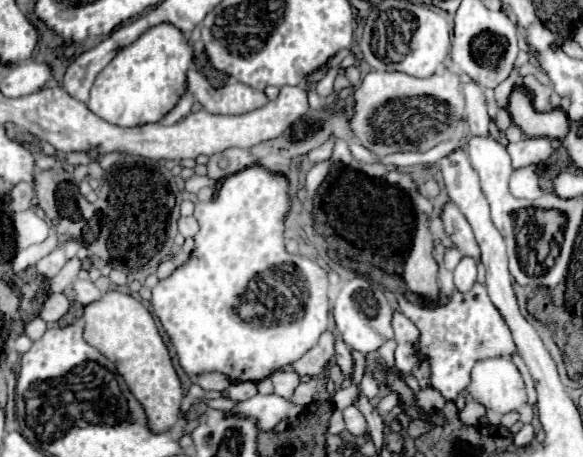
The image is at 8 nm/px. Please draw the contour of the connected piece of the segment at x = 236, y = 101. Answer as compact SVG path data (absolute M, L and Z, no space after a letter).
M190 68L187 72L187 88L194 95L192 111L210 111L218 115L242 115L266 105L264 91L256 91L244 83L228 83L222 89L214 89L200 71Z

